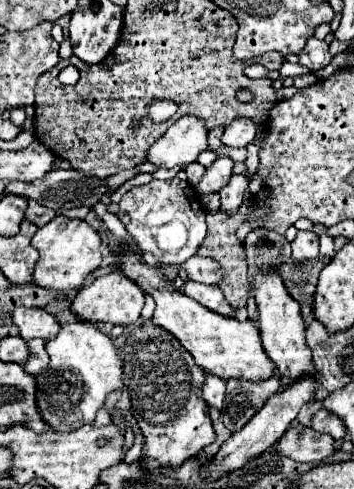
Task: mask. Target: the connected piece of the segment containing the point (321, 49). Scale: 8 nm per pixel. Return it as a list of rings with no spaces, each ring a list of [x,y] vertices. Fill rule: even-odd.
[[[311,37],[307,39],[307,45],[303,47],[303,51],[299,53],[299,63],[303,67],[309,67],[311,71],[317,71],[325,65],[329,65],[331,61],[331,53],[329,53],[329,45],[327,41],[321,41],[317,37]]]

